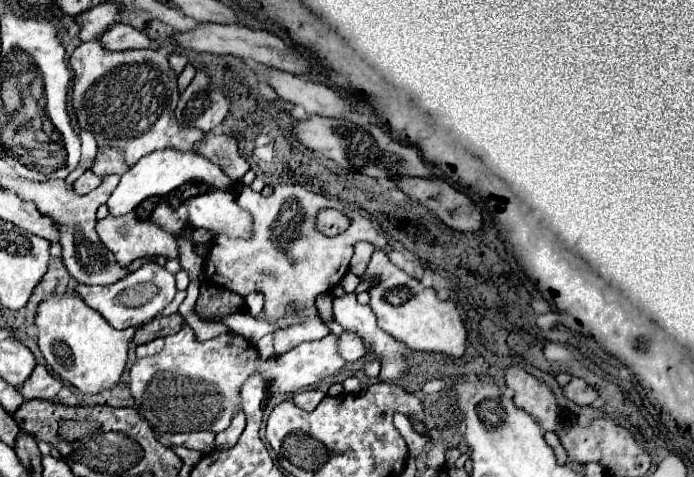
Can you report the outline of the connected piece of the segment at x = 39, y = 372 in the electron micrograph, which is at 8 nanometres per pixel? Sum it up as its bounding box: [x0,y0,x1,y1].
[16,365,62,399]

